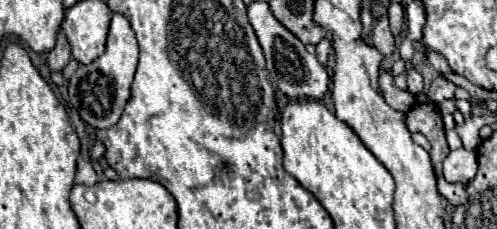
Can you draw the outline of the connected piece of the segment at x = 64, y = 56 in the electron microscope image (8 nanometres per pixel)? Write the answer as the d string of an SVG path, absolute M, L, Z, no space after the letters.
M60 31L56 47L48 53L48 67L50 67L50 71L62 71L68 65L68 61L70 61L70 45Z

